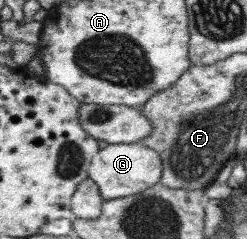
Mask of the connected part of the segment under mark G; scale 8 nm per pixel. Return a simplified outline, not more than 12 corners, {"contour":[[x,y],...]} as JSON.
{"contour":[[139,142],[107,144],[87,177],[103,200],[159,181],[158,154]]}

